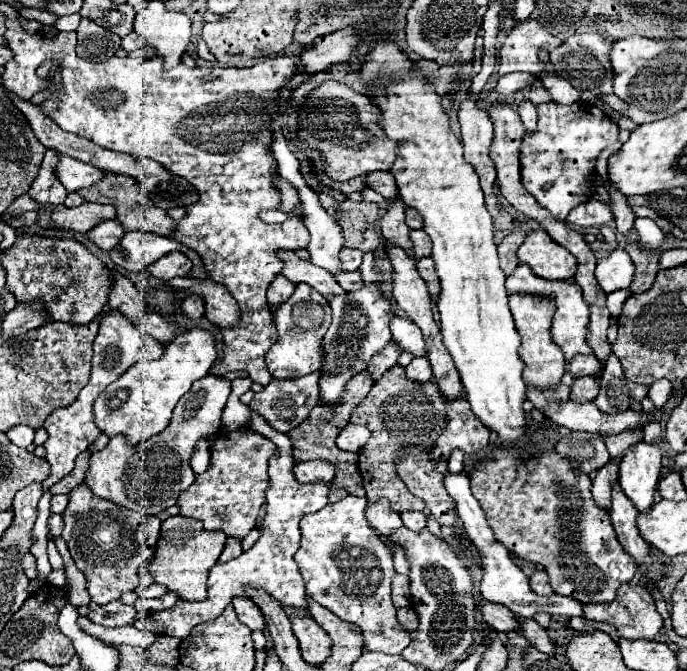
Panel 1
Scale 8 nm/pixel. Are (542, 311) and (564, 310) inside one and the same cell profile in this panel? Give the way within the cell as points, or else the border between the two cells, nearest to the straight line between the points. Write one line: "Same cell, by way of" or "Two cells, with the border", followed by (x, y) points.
Two cells, with the border (509, 295), (530, 294), (531, 296), (537, 296), (537, 298), (547, 299), (552, 302), (554, 314), (550, 329), (551, 338), (563, 351), (567, 364)

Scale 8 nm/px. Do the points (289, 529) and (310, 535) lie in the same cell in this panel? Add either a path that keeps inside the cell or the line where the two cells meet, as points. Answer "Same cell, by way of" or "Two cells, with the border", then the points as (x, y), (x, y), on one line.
Two cells, with the border (306, 590), (298, 564), (295, 562), (295, 554), (300, 548), (301, 541), (299, 524), (307, 514), (317, 512), (317, 510), (320, 510), (328, 503)

